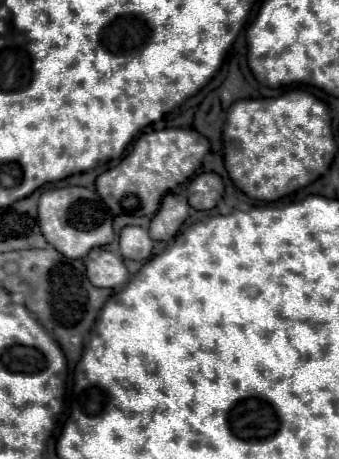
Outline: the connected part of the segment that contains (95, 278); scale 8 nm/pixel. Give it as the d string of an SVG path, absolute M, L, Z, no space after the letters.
M92 249L84 257L86 275L94 287L122 287L128 279L128 269L114 253L104 249Z

